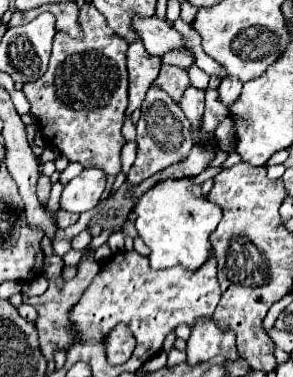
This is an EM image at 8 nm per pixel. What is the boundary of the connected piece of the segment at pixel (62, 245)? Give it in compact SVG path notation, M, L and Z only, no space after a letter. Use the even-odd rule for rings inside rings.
M102 200L102 202L94 208L94 210L80 214L80 220L78 220L76 224L72 224L72 226L68 226L68 228L64 228L64 230L60 230L60 228L56 230L56 234L54 234L54 238L52 238L52 248L54 248L54 254L62 256L64 252L68 252L68 250L70 250L70 240L72 240L74 236L78 236L78 234L80 234L80 232L88 226L90 218L102 210L104 202L106 202L106 200Z

